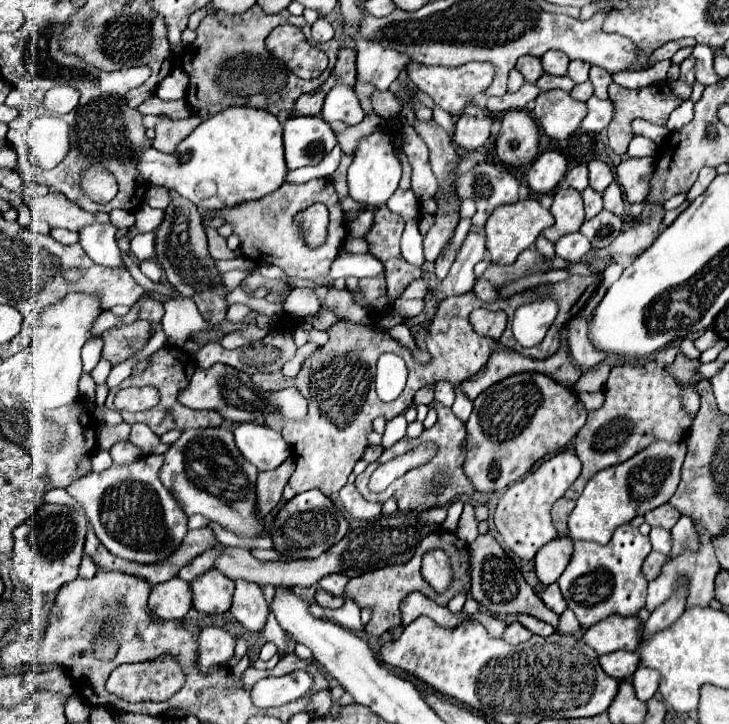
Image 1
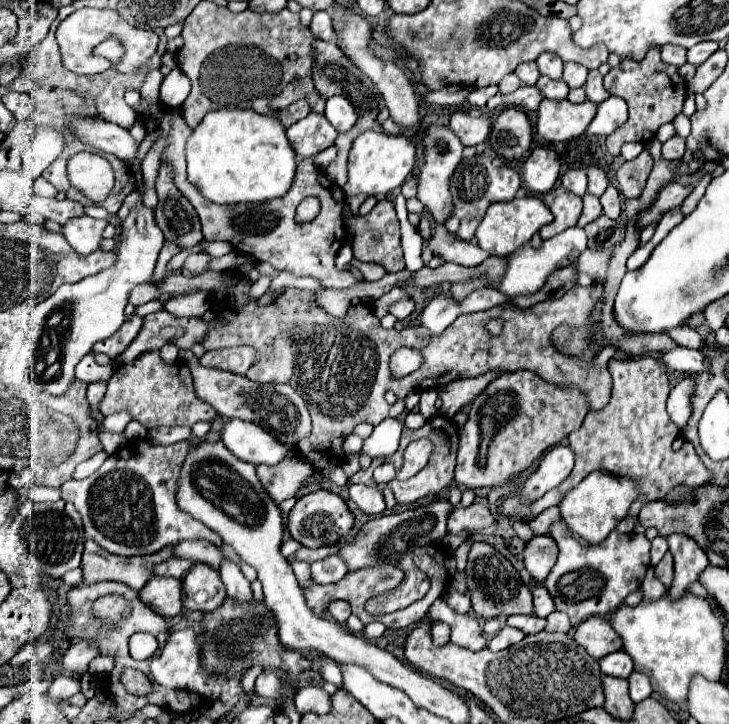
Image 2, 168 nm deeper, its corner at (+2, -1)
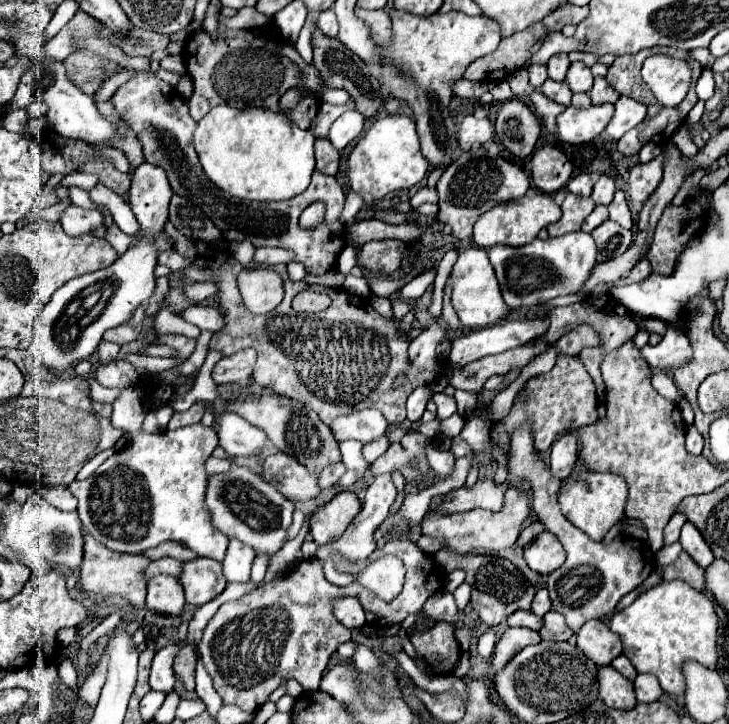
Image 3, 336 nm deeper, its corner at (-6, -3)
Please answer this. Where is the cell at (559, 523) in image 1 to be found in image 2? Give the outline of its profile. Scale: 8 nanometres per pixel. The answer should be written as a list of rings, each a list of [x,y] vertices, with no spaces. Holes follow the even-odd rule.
[[[551,506],[547,510],[543,510],[529,526],[535,530],[535,534],[549,534],[549,528],[561,520],[561,512],[557,506]]]

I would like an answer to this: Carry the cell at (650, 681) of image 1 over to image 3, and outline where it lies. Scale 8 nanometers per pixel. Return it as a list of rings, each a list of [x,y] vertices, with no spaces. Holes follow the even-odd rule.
[[[639,674],[635,680],[635,696],[637,696],[637,702],[655,702],[659,700],[659,696],[663,694],[657,678],[653,678],[651,674]]]

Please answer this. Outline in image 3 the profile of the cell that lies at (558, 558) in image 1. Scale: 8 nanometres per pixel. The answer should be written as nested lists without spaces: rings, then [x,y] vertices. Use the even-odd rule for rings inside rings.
[[[545,530],[541,532],[541,536],[525,546],[525,562],[537,574],[549,574],[565,562],[565,550],[557,536]]]

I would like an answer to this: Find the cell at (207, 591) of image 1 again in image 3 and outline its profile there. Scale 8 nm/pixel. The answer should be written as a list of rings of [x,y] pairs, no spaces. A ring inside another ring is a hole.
[[[195,558],[181,566],[179,574],[181,586],[185,590],[185,600],[191,606],[203,606],[217,598],[225,588],[225,576],[221,572],[221,562],[209,558]]]

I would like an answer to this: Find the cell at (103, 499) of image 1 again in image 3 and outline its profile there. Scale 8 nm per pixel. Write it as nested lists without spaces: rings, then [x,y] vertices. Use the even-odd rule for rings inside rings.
[[[201,422],[159,434],[139,432],[129,448],[107,458],[87,480],[69,484],[79,500],[83,528],[111,550],[141,554],[161,542],[183,542],[197,556],[225,558],[227,536],[211,524],[205,508],[205,462],[217,448],[217,434]]]

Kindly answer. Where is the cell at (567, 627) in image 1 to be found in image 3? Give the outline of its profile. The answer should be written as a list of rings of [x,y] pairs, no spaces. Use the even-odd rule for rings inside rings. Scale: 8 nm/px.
[[[549,610],[545,616],[543,616],[543,628],[539,630],[539,636],[543,640],[557,640],[557,642],[563,642],[563,640],[569,640],[573,636],[573,630],[565,624],[565,618],[555,612],[555,610]]]

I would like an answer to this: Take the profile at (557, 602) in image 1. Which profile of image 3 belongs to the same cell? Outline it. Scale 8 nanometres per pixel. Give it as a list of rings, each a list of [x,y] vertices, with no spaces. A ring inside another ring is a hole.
[[[539,588],[535,598],[533,598],[533,604],[531,604],[531,612],[537,614],[537,616],[545,616],[545,612],[551,610],[551,600],[549,600],[549,594],[547,594],[547,588]]]

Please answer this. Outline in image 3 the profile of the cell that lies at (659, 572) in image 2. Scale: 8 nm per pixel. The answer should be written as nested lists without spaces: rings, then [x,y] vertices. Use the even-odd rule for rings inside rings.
[[[681,552],[681,556],[675,560],[675,564],[665,566],[663,580],[685,580],[697,590],[705,590],[705,576],[703,568],[693,562],[693,558],[687,552]]]

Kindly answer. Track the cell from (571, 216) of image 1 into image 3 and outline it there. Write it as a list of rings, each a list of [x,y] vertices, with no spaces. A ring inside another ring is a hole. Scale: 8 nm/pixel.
[[[567,194],[567,198],[561,204],[563,216],[559,222],[549,224],[549,236],[563,236],[567,232],[575,232],[581,228],[583,220],[593,212],[595,204],[591,198],[583,198],[583,196],[575,196],[575,194]]]

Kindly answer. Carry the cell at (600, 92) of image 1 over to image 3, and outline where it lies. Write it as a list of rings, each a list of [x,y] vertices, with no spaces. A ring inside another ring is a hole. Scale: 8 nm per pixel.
[[[597,76],[593,88],[589,90],[589,96],[591,96],[593,104],[605,104],[605,102],[615,102],[619,98],[619,92],[613,90],[605,78]]]

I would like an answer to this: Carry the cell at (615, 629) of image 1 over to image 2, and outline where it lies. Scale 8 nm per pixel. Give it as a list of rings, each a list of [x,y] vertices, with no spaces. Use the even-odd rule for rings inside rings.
[[[591,616],[585,622],[581,622],[573,638],[595,660],[623,648],[621,636],[613,630],[611,622],[607,618],[603,618],[603,616]]]

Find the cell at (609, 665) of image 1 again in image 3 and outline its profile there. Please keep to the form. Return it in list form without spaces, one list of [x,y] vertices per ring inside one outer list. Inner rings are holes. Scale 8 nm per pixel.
[[[617,656],[613,662],[611,662],[611,666],[619,672],[619,674],[623,674],[627,680],[635,680],[635,676],[637,676],[637,670],[633,668],[633,664],[629,662],[629,658],[627,656]]]

